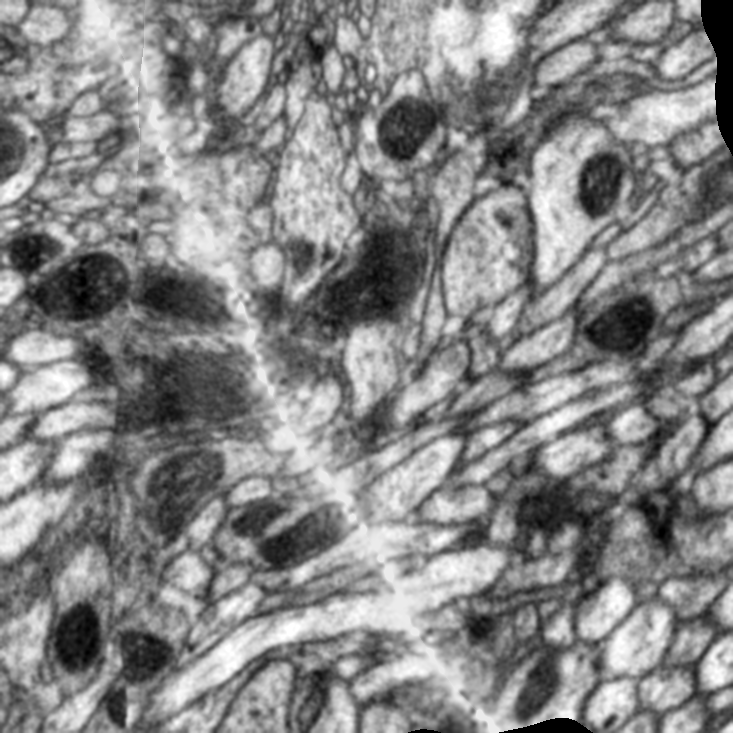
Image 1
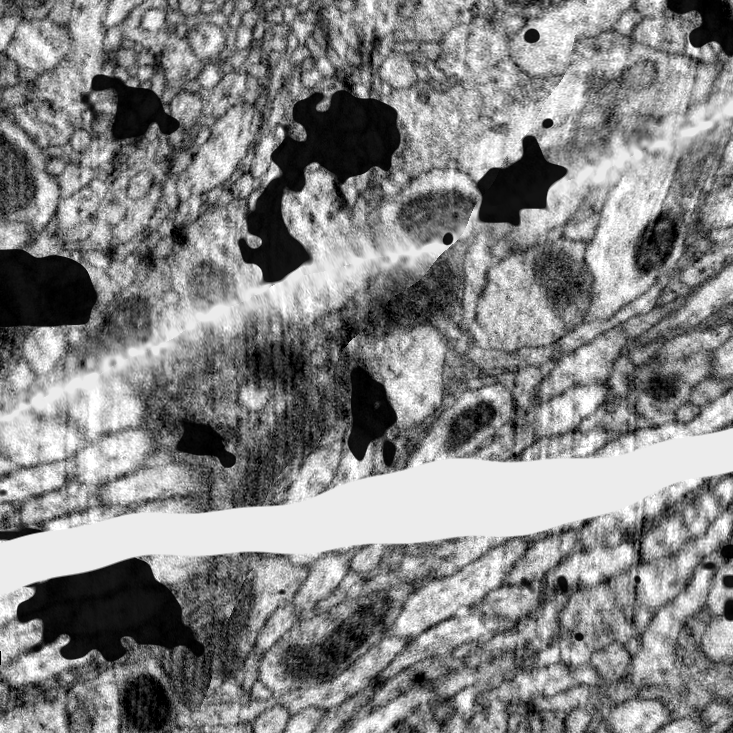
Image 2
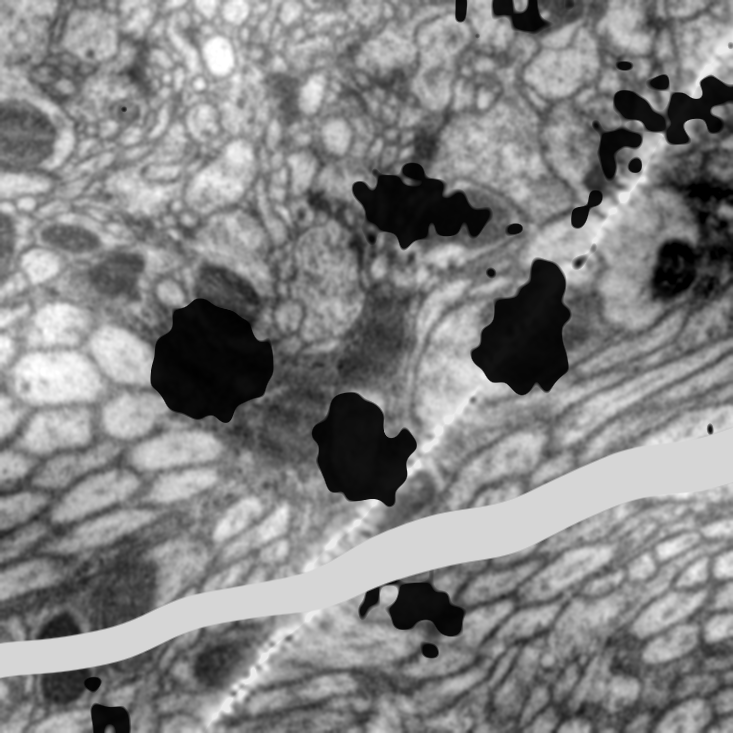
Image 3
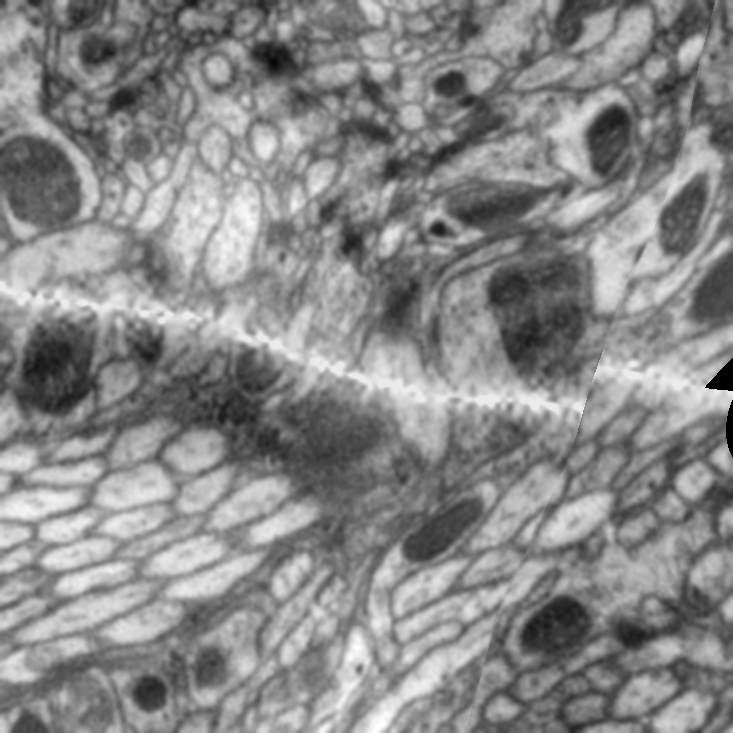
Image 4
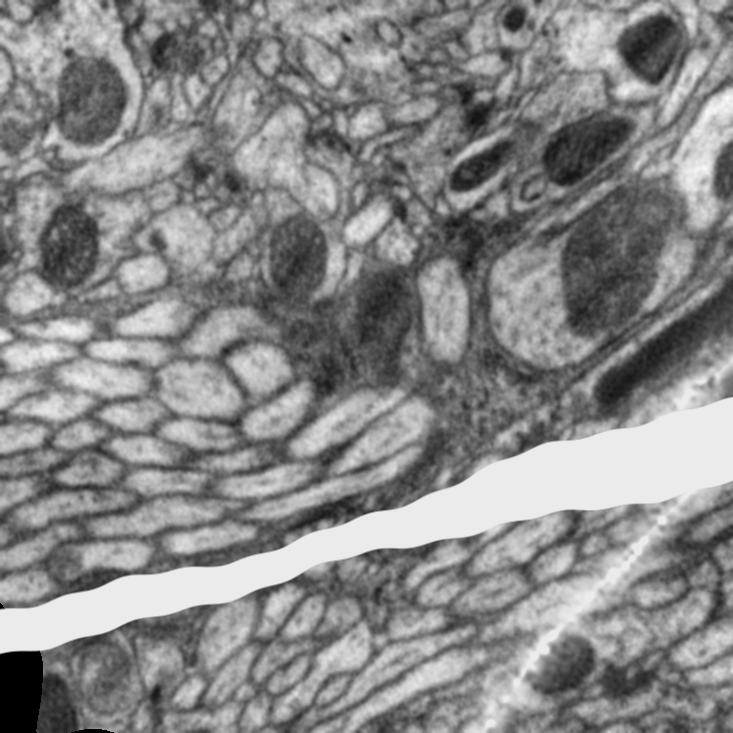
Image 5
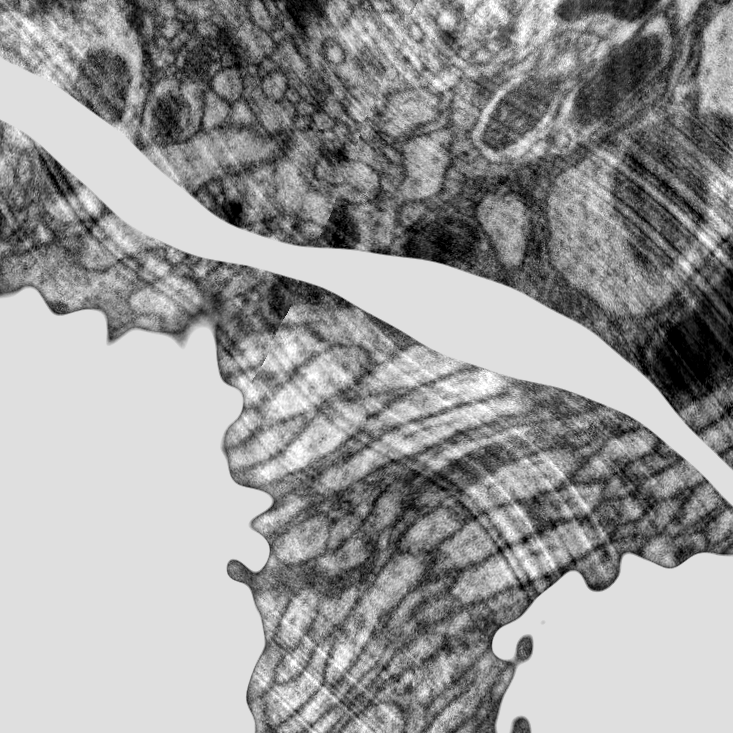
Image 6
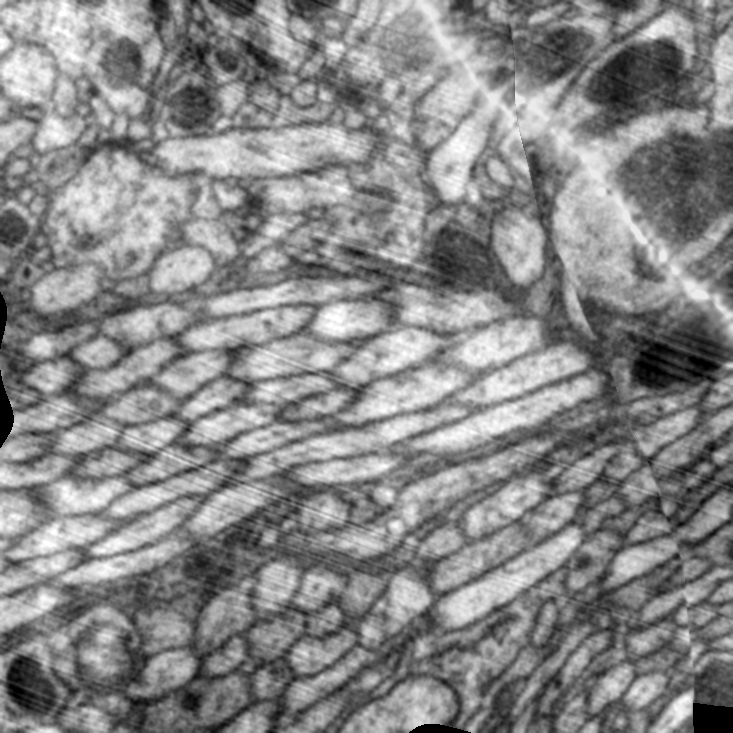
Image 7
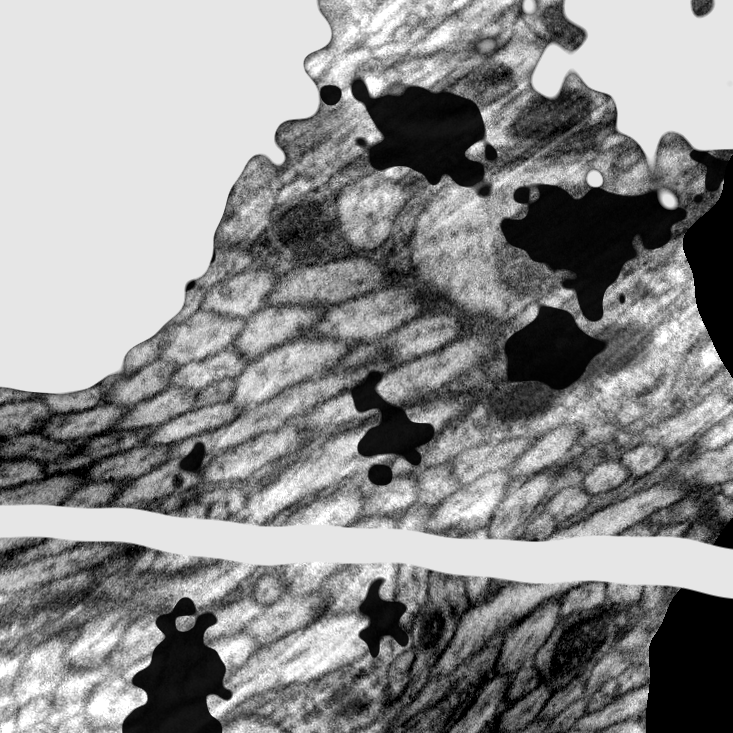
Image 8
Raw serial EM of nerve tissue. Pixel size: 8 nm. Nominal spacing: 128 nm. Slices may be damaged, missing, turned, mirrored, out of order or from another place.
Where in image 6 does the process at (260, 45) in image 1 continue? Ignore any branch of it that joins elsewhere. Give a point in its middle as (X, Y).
(288, 188)

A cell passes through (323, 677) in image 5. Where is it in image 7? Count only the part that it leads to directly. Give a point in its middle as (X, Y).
(314, 654)

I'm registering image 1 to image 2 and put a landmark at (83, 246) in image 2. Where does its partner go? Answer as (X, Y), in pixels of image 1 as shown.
(61, 205)

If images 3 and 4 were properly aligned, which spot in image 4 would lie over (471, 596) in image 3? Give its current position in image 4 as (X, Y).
(495, 561)

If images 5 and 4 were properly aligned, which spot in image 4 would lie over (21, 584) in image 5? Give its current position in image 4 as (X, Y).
(1, 680)

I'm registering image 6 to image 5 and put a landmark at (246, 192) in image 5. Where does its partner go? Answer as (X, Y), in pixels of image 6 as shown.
(253, 218)

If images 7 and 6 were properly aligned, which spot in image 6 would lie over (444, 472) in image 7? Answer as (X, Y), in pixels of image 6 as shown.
(425, 466)

